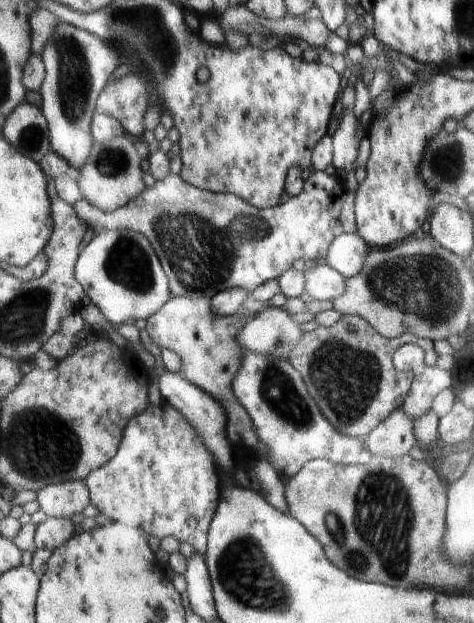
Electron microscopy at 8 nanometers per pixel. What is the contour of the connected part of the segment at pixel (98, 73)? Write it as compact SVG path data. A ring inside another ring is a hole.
M62 21L57 22L55 30L45 41L40 57L45 65L45 78L39 90L41 110L48 120L54 152L69 163L76 178L85 166L90 147L93 147L90 119L94 115L94 107L97 107L96 99L109 85L108 79L122 59L105 40Z

